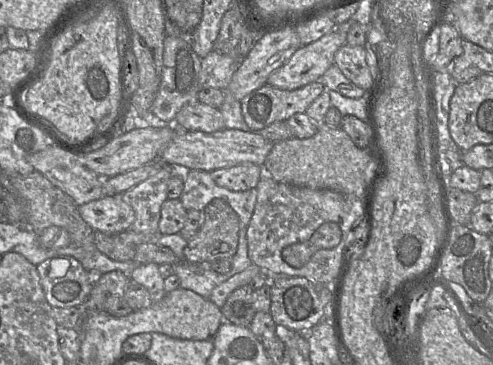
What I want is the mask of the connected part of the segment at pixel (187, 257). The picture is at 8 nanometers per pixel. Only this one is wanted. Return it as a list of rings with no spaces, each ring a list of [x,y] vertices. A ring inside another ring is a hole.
[[[221,199],[212,200],[202,211],[203,224],[196,235],[188,240],[183,251],[183,260],[192,264],[207,264],[216,259],[232,258],[237,251],[239,218],[228,203]]]

